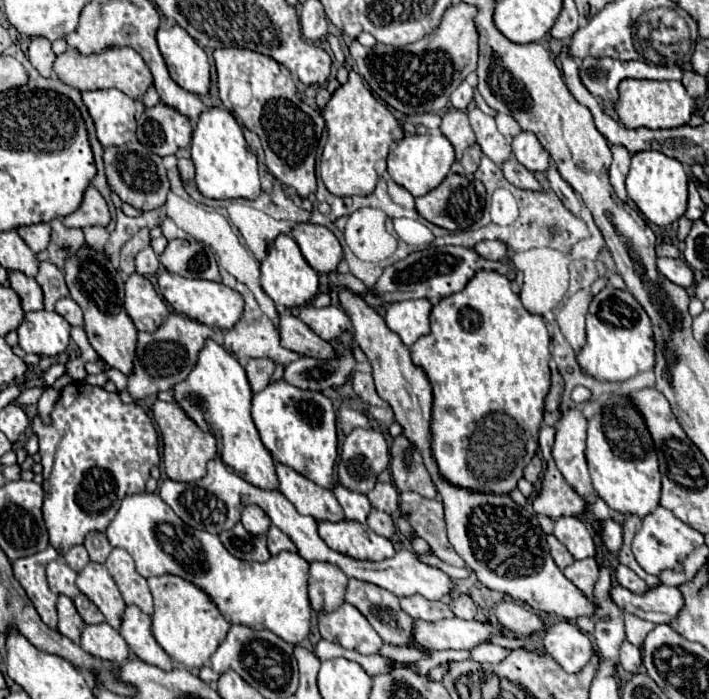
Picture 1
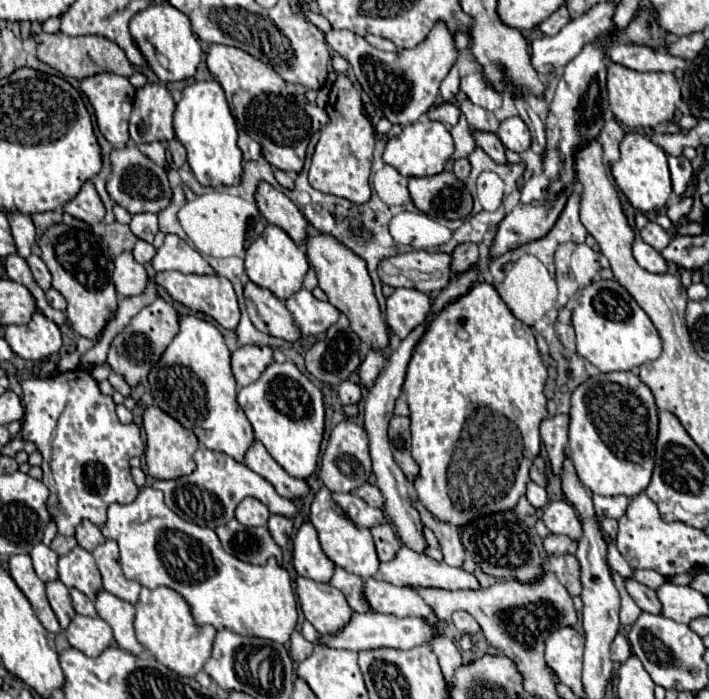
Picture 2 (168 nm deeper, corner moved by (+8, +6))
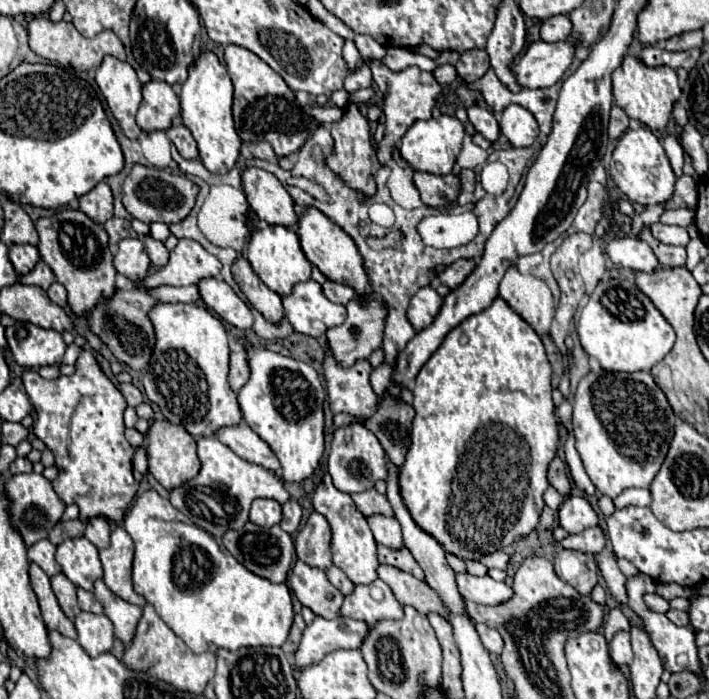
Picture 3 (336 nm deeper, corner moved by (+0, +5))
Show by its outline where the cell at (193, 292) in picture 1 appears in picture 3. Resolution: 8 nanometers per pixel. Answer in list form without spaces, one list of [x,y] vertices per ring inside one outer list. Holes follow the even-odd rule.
[[[203,278],[199,284],[201,300],[219,318],[229,322],[239,330],[249,330],[253,326],[253,314],[247,304],[233,292],[233,288],[223,282],[223,278]]]

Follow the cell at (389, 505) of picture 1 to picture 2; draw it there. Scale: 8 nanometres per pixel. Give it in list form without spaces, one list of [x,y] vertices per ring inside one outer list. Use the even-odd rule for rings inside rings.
[[[365,483],[365,485],[361,485],[359,489],[355,489],[353,491],[353,495],[357,495],[359,499],[363,499],[367,505],[371,505],[371,507],[383,507],[383,497],[381,497],[381,493],[379,493],[379,489],[375,487],[375,485],[369,485],[369,483]]]

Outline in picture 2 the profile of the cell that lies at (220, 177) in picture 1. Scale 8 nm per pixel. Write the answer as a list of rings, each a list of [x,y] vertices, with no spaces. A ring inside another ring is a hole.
[[[215,79],[193,81],[181,91],[181,99],[173,113],[175,137],[187,149],[187,163],[203,185],[237,185],[243,171],[241,149],[237,147],[237,125],[225,101],[223,87]]]

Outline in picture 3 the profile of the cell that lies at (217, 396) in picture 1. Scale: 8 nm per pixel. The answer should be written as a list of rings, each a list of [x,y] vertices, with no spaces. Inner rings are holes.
[[[159,304],[149,312],[149,318],[155,326],[157,342],[143,376],[145,396],[161,408],[163,416],[169,422],[179,422],[195,438],[213,438],[215,430],[221,430],[223,426],[235,426],[235,422],[241,422],[243,414],[239,414],[237,394],[231,390],[231,386],[227,386],[229,338],[221,320],[213,316],[205,306],[195,304]]]

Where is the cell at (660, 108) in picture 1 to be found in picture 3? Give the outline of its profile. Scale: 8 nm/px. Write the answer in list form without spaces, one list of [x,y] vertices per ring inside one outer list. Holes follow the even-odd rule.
[[[625,56],[623,64],[613,72],[613,98],[619,108],[625,110],[625,114],[633,120],[639,120],[641,124],[649,126],[651,130],[663,132],[675,102],[681,96],[681,88],[677,82],[677,72],[669,66],[649,68],[643,62],[639,62],[635,56]]]

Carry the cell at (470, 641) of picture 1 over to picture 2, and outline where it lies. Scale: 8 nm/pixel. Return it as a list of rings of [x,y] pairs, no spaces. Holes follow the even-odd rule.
[[[353,613],[351,621],[341,627],[337,633],[321,635],[315,643],[323,643],[325,647],[333,649],[349,649],[349,651],[363,651],[363,649],[377,649],[377,647],[393,647],[393,649],[413,649],[415,645],[423,645],[423,641],[431,641],[435,635],[433,627],[421,617],[387,617],[377,613]]]

